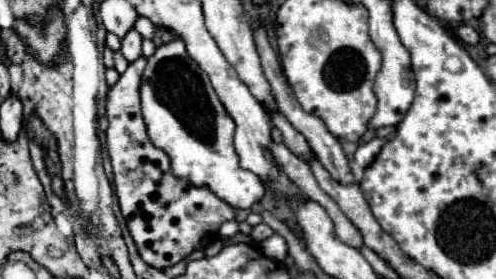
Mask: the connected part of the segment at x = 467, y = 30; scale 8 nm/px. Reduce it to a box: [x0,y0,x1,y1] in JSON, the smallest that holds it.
[456,25,480,45]

